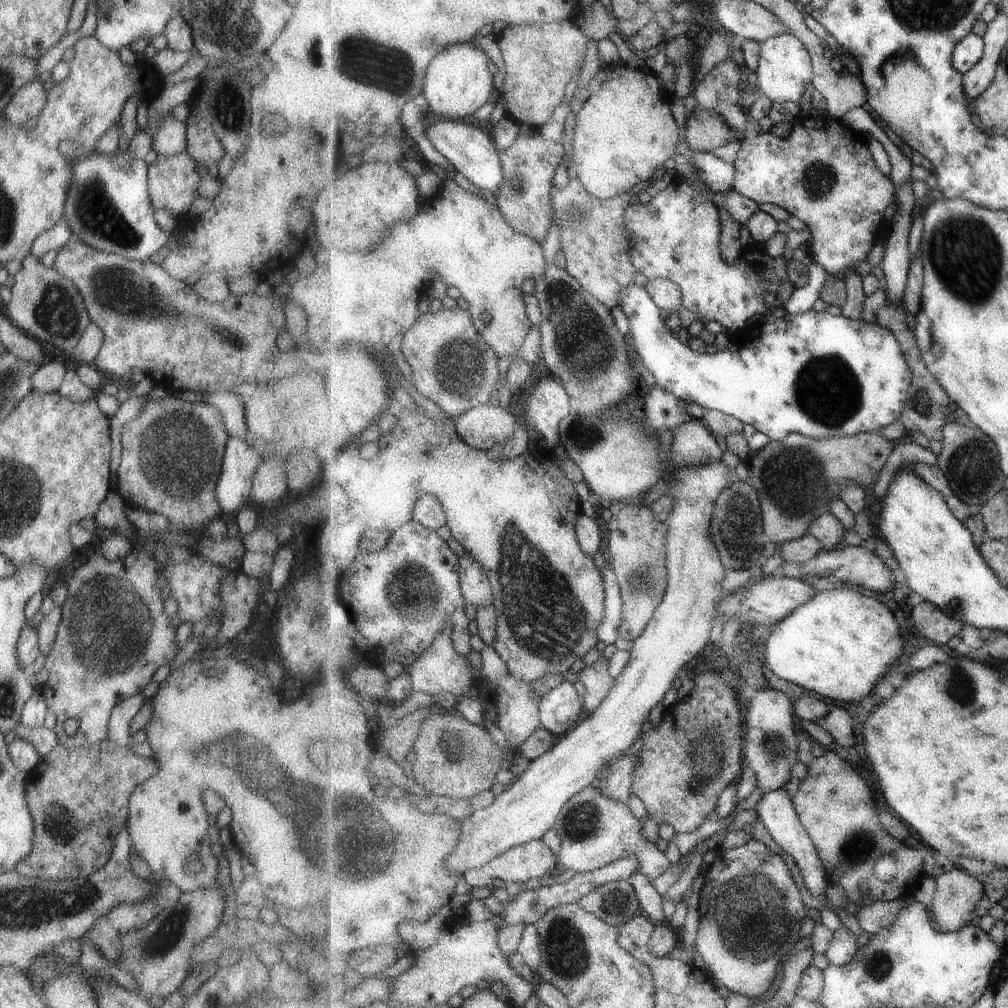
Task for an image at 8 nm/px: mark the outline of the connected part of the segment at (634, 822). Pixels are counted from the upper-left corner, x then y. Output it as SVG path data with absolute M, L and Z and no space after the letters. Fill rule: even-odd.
M587 787L565 804L555 826L561 840L562 848L558 854L561 868L588 873L627 856L639 860L639 872L651 880L664 878L672 864L656 843L647 840L643 826L644 821L635 818L627 803L615 800L601 788Z

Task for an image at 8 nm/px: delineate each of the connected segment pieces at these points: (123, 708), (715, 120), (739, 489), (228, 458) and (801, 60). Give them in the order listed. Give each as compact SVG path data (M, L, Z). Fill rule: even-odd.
M137 693L115 704L108 716L105 739L115 741L120 745L130 745L129 719L133 718L144 702L142 694Z
M698 107L690 113L683 137L692 151L708 153L731 144L733 140L742 139L741 136L738 138L736 130L730 127L720 112Z
M737 479L727 485L714 504L711 528L714 543L722 556L727 570L748 569L762 565L765 542L769 540L764 531L764 516L758 490L751 484Z
M228 437L214 486L221 513L239 510L249 500L252 474L261 462L261 456L243 439Z
M785 33L762 43L759 66L755 74L759 94L767 95L774 103L800 103L803 94L807 92L807 84L813 84L814 64L806 44L799 37Z

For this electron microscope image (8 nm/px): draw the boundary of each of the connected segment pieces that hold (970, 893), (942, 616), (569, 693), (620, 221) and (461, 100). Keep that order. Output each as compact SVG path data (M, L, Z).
M953 870L934 880L931 912L943 932L954 933L973 922L973 910L985 896L983 884L965 873Z
M925 600L913 609L913 623L928 641L941 646L945 646L953 636L959 637L965 626L937 608L937 605Z
M563 681L541 699L539 716L541 726L560 738L585 716L583 698L571 682Z
M579 178L563 188L553 182L554 216L561 230L561 248L568 259L570 273L609 308L620 306L623 287L641 282L631 256L632 240L626 228L626 210L631 206L630 193L610 199L593 196Z
M475 39L457 43L448 46L431 61L430 67L426 72L427 78L424 80L422 96L428 100L432 117L444 119L442 116L445 116L446 119L463 121L463 118L467 120L467 116L470 116L470 120L472 120L473 112L477 112L483 104L487 104L493 98L494 75L489 70L489 56L487 56L487 52L481 48Z

